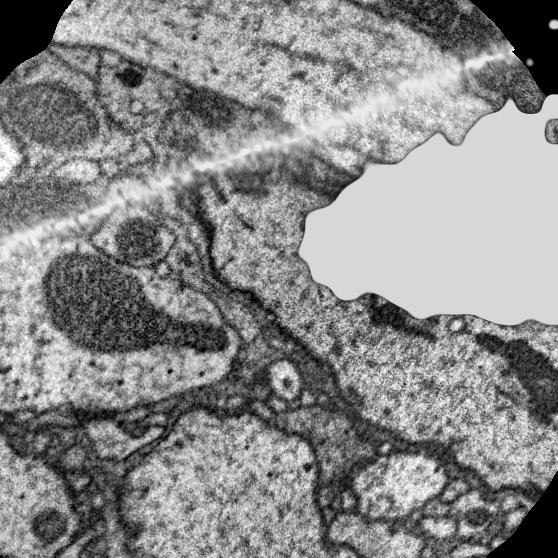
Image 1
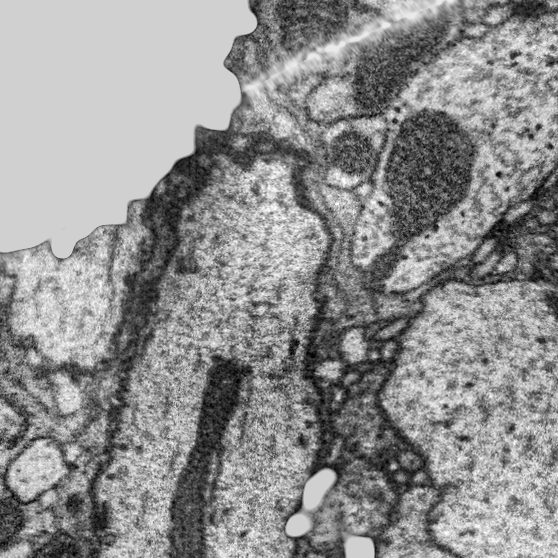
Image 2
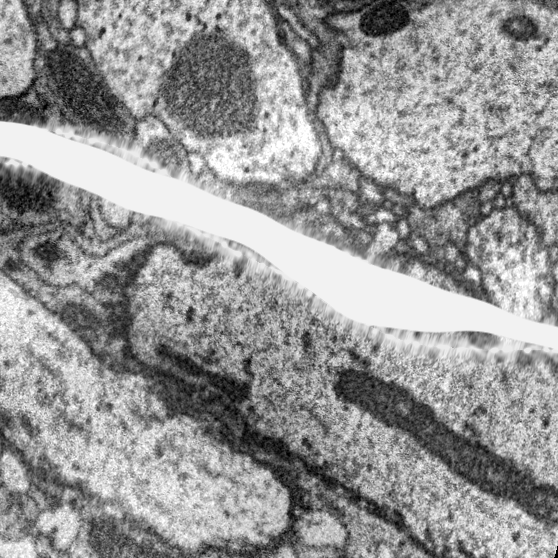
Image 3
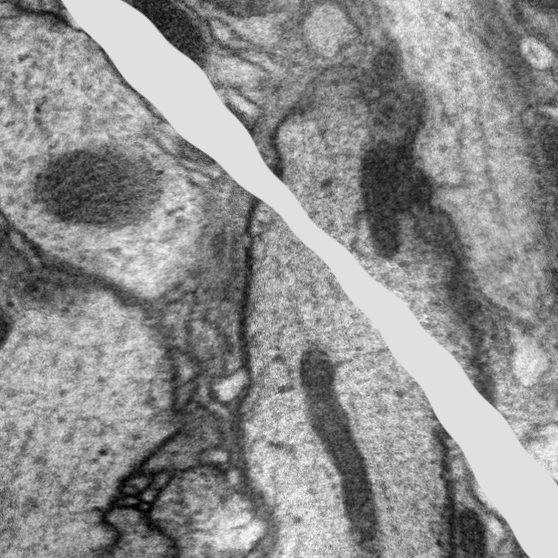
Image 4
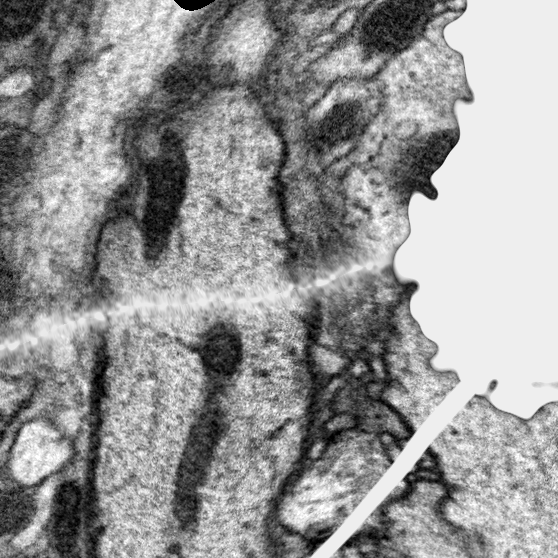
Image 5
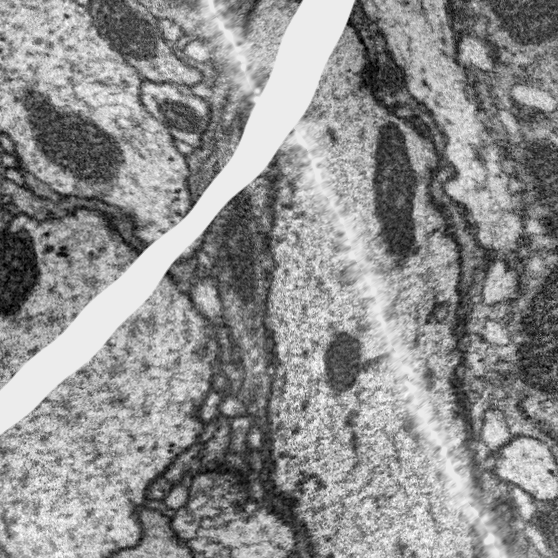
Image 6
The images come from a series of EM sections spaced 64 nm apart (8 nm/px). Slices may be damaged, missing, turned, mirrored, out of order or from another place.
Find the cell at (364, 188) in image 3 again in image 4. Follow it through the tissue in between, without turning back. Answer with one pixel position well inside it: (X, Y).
(185, 370)

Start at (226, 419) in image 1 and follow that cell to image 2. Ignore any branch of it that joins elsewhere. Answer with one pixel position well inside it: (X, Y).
(507, 376)

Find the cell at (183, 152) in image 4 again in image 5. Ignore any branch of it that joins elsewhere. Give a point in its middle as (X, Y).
(342, 113)

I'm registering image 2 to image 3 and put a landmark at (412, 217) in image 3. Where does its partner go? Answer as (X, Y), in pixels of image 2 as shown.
(362, 388)

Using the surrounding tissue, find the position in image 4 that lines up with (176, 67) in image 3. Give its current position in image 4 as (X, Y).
(103, 146)

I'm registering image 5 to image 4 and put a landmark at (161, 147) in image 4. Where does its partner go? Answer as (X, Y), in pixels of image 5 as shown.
(367, 123)

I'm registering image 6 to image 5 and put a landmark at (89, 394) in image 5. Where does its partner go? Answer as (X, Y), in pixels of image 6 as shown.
(473, 417)

